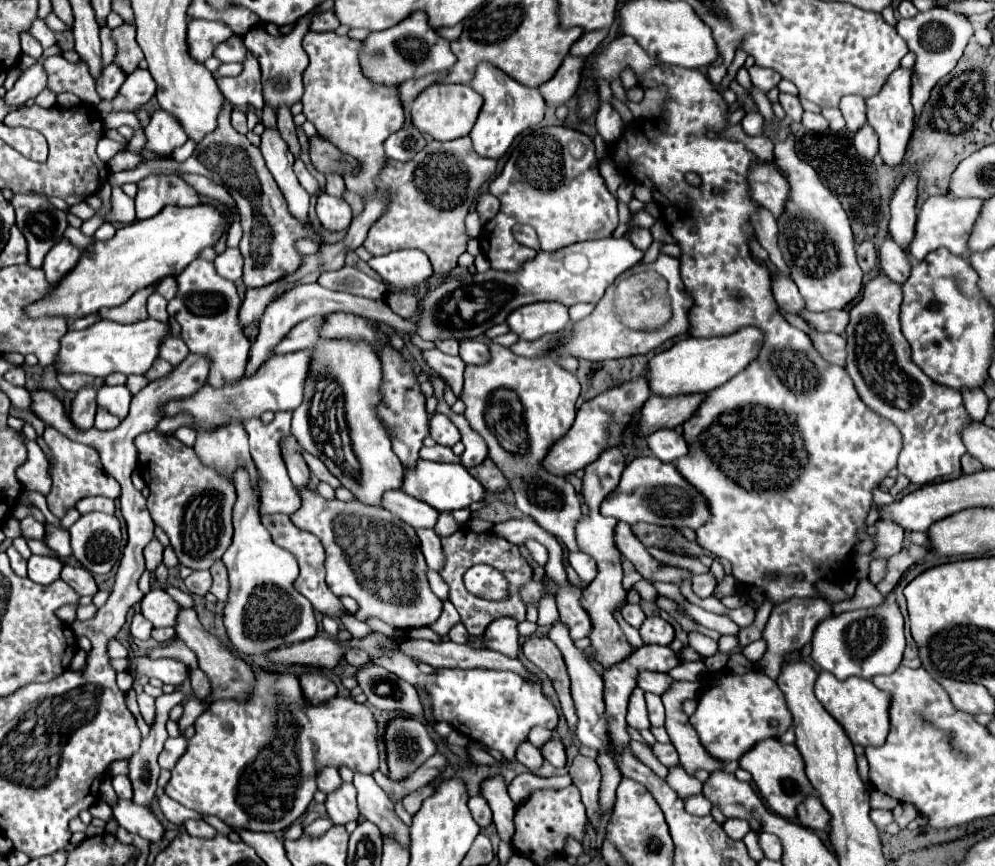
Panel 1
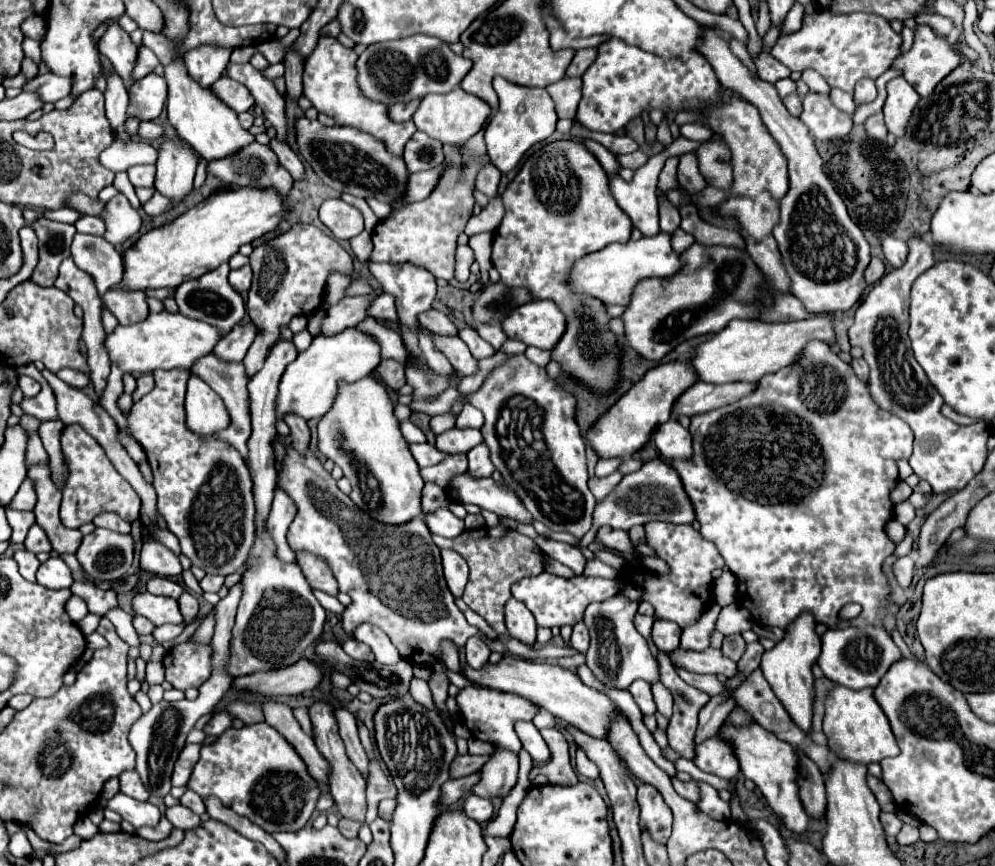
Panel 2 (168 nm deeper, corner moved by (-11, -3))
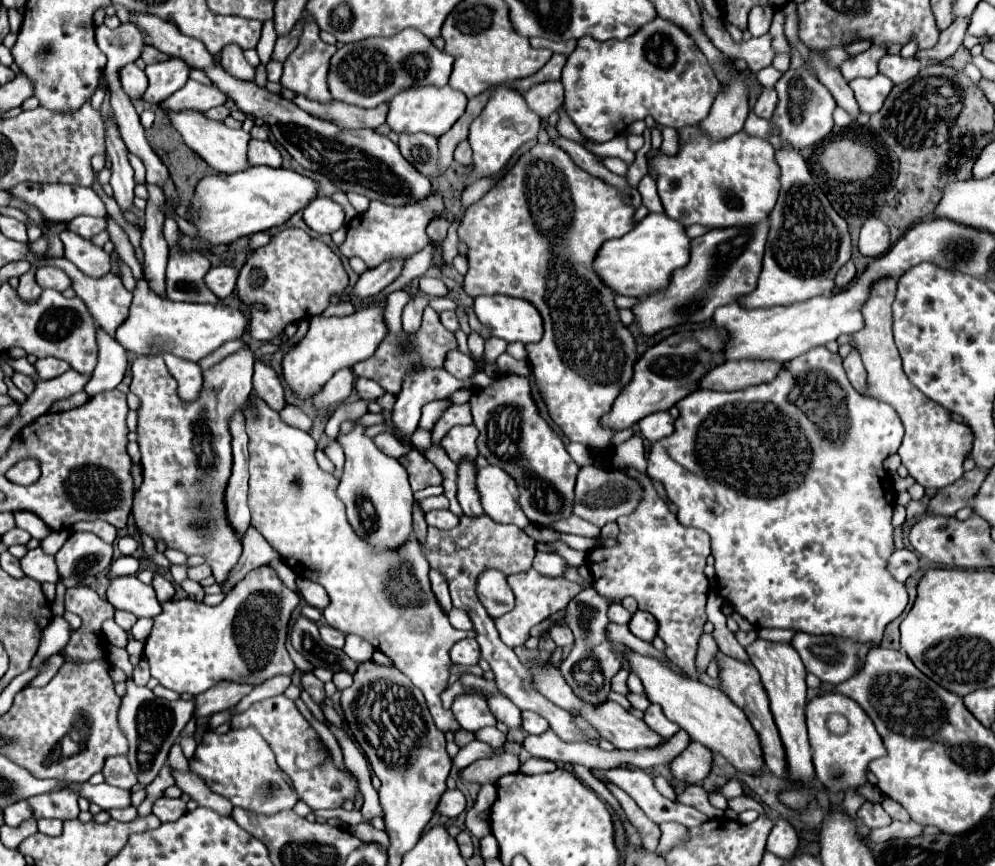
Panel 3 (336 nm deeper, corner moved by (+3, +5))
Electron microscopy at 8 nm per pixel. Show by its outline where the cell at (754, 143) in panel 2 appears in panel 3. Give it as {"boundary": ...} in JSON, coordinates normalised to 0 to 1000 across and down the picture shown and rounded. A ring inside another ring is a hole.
{"boundary":[[[665,20],[655,22],[655,27],[643,31],[639,40],[633,40],[631,45],[625,47],[623,45],[599,47],[593,43],[585,43],[581,47],[581,54],[571,64],[563,94],[569,105],[567,126],[583,149],[585,158],[593,165],[613,163],[625,156],[637,140],[645,140],[649,133],[655,133],[661,144],[669,144],[677,149],[699,144],[712,133],[720,114],[720,107],[726,100],[712,68],[699,54],[697,45],[685,31]]]}

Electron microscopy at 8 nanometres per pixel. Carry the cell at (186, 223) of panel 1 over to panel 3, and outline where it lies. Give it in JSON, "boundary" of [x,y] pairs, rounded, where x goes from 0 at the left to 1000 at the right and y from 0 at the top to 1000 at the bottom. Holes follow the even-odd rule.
{"boundary":[[[249,193],[247,197],[233,200],[233,202],[213,202],[205,204],[199,216],[197,225],[193,230],[191,248],[195,253],[195,260],[201,269],[201,276],[191,276],[183,269],[183,285],[187,290],[193,288],[205,288],[209,290],[211,283],[223,283],[237,278],[239,274],[255,271],[259,267],[267,267],[271,262],[285,260],[295,246],[306,241],[318,225],[320,225],[320,209],[302,202],[293,195],[285,193]]]}

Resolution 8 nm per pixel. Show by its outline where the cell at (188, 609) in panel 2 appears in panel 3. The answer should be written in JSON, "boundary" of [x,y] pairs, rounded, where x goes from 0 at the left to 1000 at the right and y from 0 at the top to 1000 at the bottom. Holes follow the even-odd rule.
{"boundary":[[[155,662],[153,678],[155,678],[157,689],[159,689],[161,696],[165,696],[165,694],[169,694],[169,692],[175,689],[175,676],[167,666],[163,666],[163,662]]]}

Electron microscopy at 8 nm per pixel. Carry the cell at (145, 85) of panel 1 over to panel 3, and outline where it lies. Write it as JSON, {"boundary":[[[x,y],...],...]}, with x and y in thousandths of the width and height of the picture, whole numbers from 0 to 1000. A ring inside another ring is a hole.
{"boundary":[[[135,73],[131,75],[125,75],[121,80],[121,96],[123,96],[123,103],[129,112],[133,114],[141,114],[149,100],[149,91],[147,91],[147,84],[143,80],[139,80]]]}

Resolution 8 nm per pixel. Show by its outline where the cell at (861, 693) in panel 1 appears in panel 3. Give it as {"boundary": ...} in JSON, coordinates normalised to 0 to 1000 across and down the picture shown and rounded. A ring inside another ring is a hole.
{"boundary":[[[844,800],[818,805],[810,814],[810,835],[820,900],[836,916],[848,916],[850,911],[866,909],[872,902],[872,881],[891,870],[886,852],[868,819]]]}

